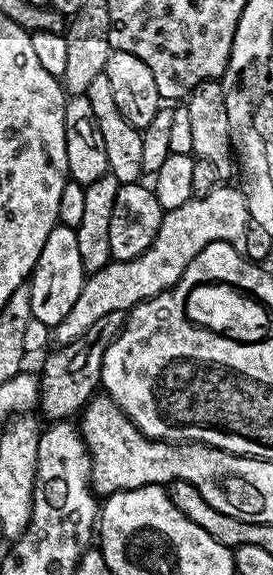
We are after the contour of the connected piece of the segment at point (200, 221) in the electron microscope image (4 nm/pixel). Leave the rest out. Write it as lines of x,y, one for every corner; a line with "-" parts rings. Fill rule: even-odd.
218,186
211,194
183,202
175,210
165,212
161,217
161,225
147,250
130,260
113,260
103,270
92,273
86,279
79,298
75,298
75,306
51,332
52,339
58,345
70,344
91,322
99,322
103,314
112,312
128,313
136,304
150,300
175,287
183,270
211,242
227,242
237,246
242,242
245,231
251,228
249,207
245,201
245,193
240,187
224,188

